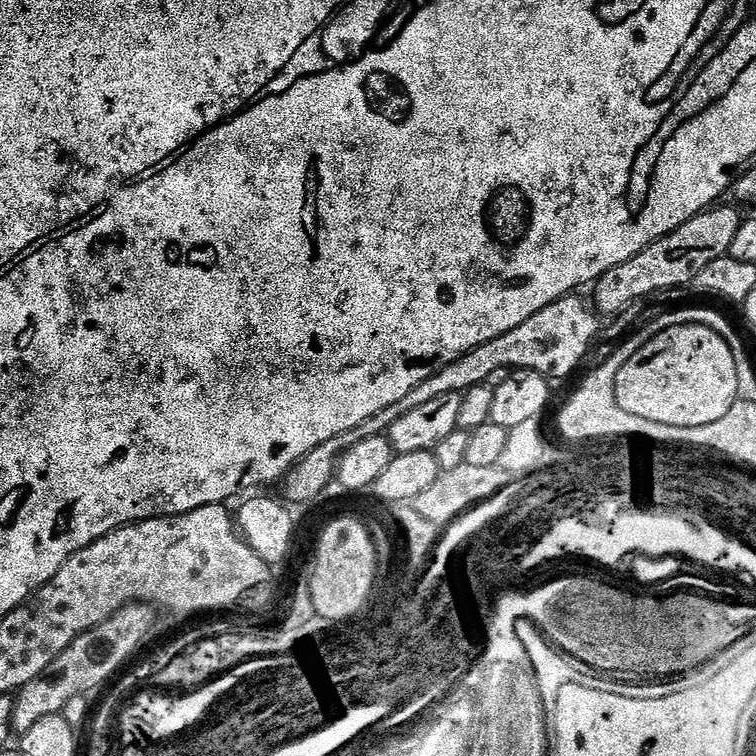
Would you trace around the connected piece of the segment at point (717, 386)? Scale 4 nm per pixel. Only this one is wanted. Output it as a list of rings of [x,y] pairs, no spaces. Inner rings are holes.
[[[680,324],[652,336],[638,354],[618,370],[618,406],[662,426],[710,426],[726,414],[739,397],[737,353],[723,336],[702,324]]]

